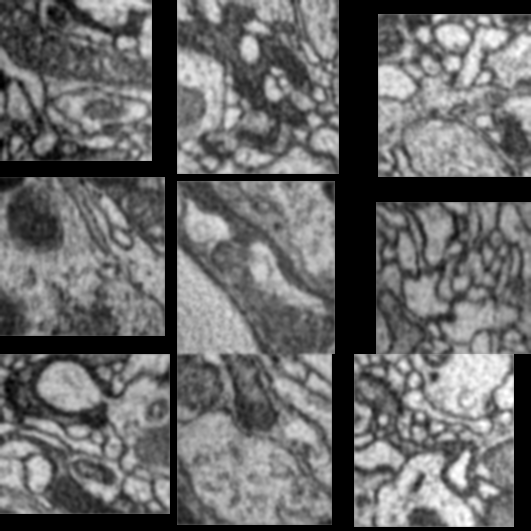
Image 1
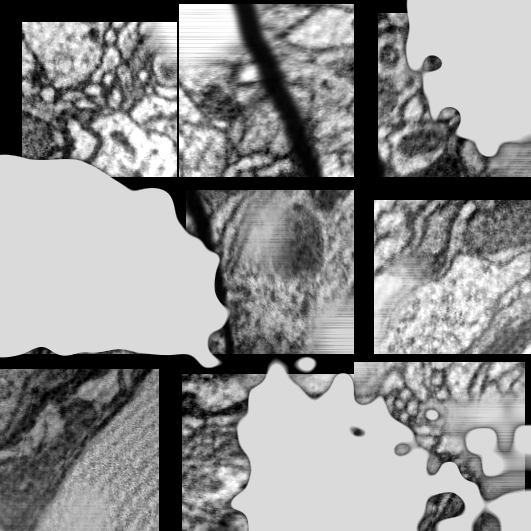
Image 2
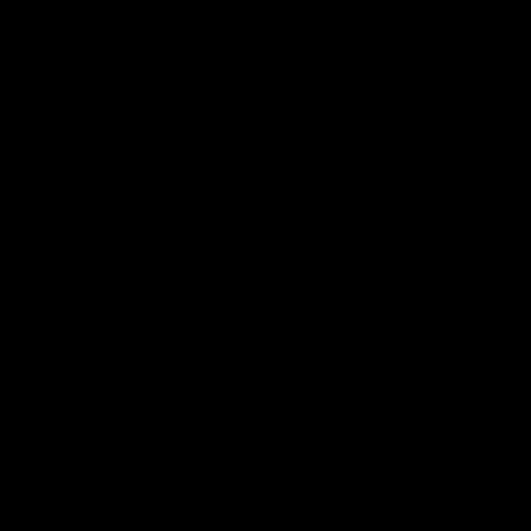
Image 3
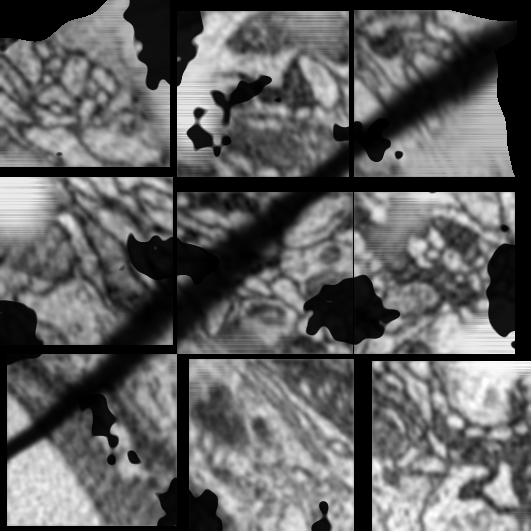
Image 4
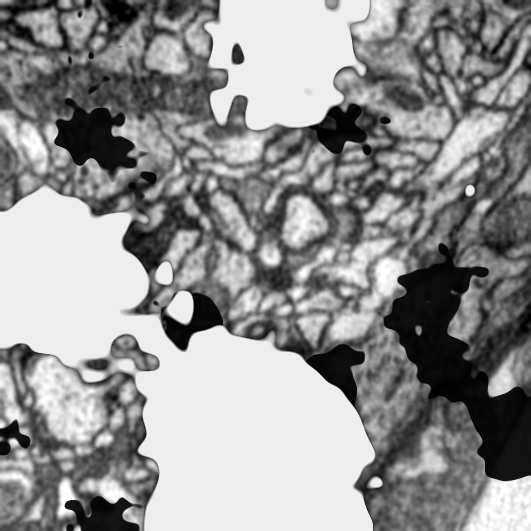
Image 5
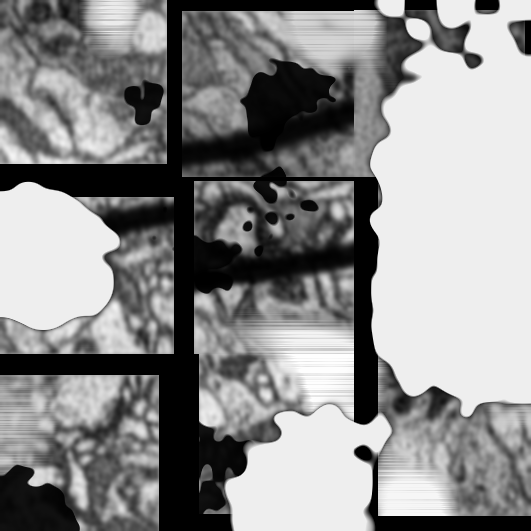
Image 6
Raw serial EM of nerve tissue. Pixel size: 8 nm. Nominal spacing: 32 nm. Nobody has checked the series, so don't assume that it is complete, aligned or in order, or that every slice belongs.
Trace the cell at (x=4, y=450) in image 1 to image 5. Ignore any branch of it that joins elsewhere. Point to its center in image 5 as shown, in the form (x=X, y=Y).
(x=327, y=299)

